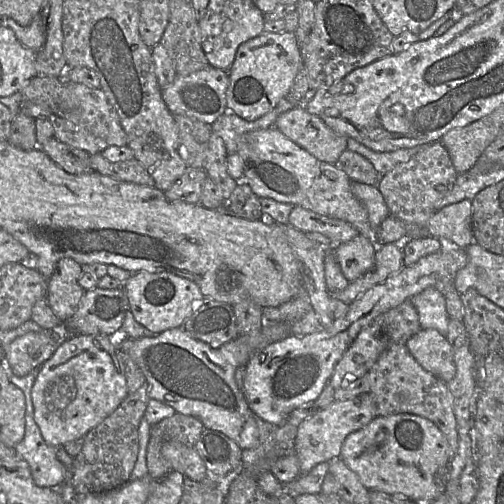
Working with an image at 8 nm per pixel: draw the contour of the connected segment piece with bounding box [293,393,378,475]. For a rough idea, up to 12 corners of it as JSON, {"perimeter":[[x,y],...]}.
{"perimeter":[[374,397],[334,401],[298,425],[301,475],[340,458],[377,416]]}

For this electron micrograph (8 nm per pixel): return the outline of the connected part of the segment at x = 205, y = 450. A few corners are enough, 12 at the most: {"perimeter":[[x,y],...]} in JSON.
{"perimeter":[[204,429],[194,448],[208,476],[241,467],[242,449]]}

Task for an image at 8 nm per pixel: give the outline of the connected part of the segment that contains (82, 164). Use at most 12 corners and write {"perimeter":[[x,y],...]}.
{"perimeter":[[54,137],[38,147],[69,174],[94,171],[91,154]]}

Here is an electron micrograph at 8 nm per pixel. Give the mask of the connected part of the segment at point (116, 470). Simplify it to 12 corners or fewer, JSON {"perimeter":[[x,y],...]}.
{"perimeter":[[144,384],[83,438],[73,458],[77,494],[129,481]]}

